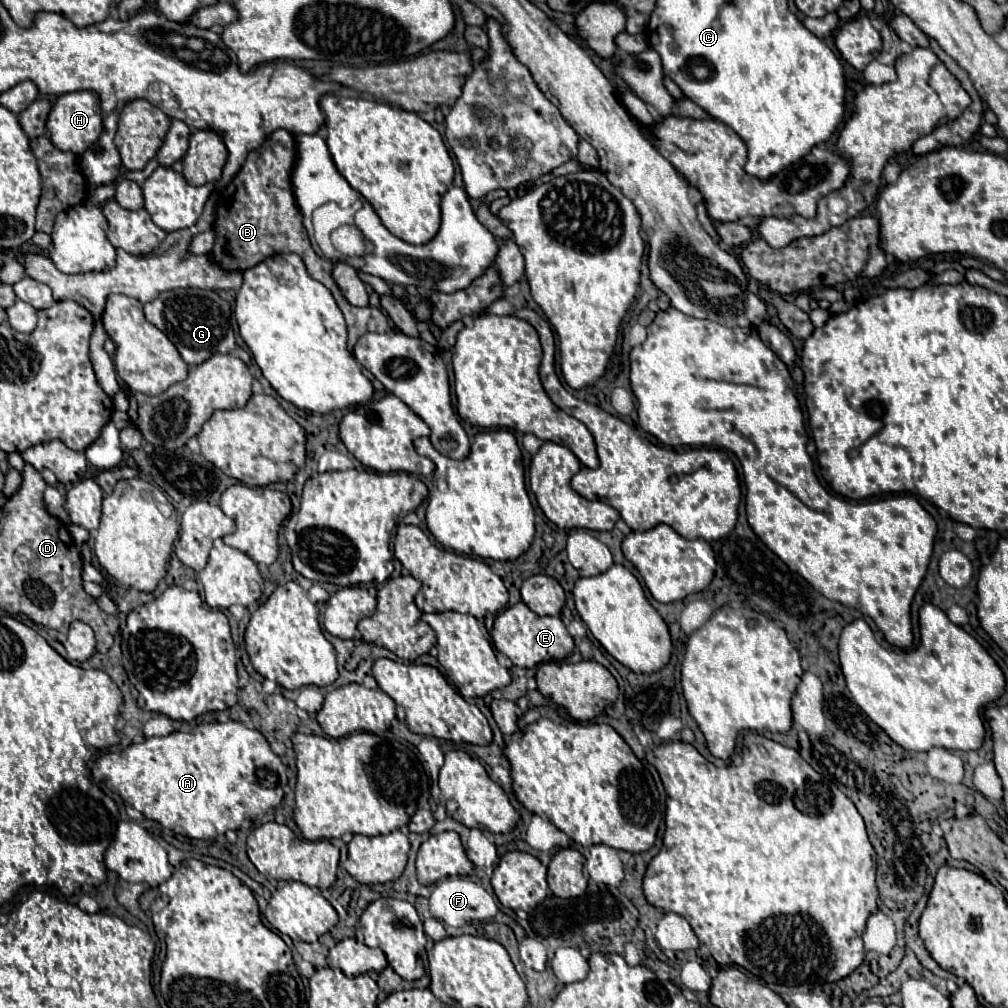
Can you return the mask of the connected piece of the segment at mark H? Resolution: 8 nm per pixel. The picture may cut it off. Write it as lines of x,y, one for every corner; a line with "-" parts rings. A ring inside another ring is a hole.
86,90
62,94
48,114
46,130
50,134
50,142
58,150
82,154
84,150
88,150
88,146
92,146
98,140
98,136
102,132
102,110
100,110
98,96
94,92
86,92

